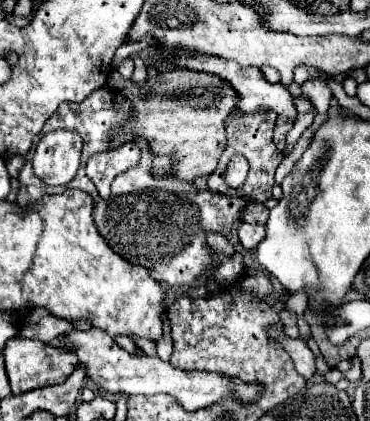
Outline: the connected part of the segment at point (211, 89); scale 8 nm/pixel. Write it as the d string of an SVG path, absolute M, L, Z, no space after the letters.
M173 69L147 79L145 83L133 83L117 73L111 77L111 85L131 101L133 117L119 129L113 129L109 139L119 133L131 133L147 139L153 155L173 155L171 175L191 183L197 177L207 177L215 171L217 161L225 149L223 121L237 111L235 91L215 75Z

